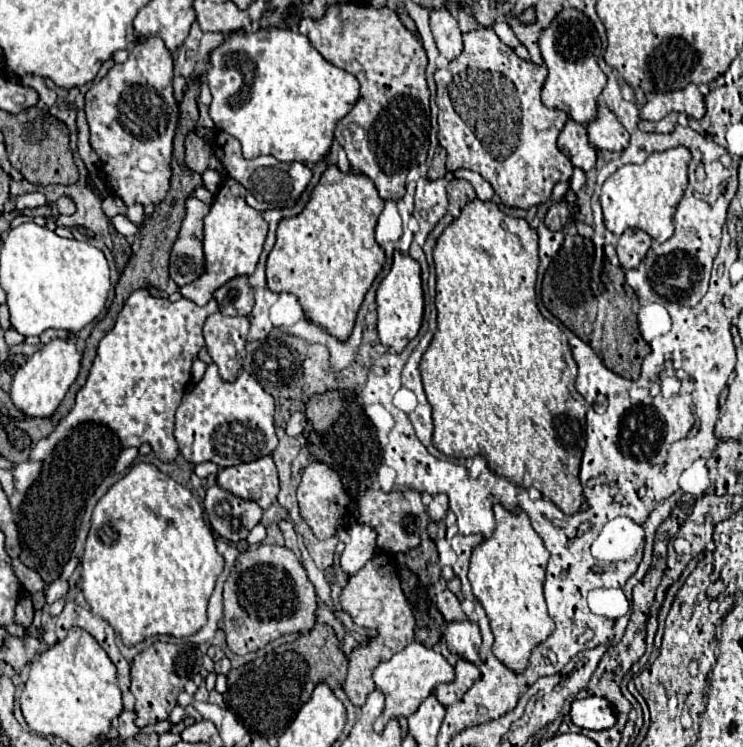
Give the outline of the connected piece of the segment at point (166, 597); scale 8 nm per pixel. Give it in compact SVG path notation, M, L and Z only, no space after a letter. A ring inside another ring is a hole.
M139 462L107 490L93 510L91 530L81 560L81 590L91 612L109 622L121 634L125 646L139 644L155 634L181 638L195 634L207 624L207 602L223 564L211 528L203 522L201 504L191 490L163 474L155 464Z

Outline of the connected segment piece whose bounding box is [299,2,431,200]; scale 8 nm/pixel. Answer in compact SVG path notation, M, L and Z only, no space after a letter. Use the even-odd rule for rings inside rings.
M365 2L329 4L321 18L317 20L303 18L299 22L299 32L311 40L311 44L327 62L351 72L361 84L361 96L357 104L345 118L341 118L341 122L335 128L335 140L347 152L351 168L355 172L367 174L375 182L375 188L383 200L403 198L409 168L415 166L415 162L419 162L421 156L427 156L429 150L431 122L429 122L429 88L425 82L425 68L429 60L421 40L401 24L399 16L393 10L389 10L387 6L373 8L371 4ZM347 124L361 126L365 130L363 136L353 138L353 132L345 132Z

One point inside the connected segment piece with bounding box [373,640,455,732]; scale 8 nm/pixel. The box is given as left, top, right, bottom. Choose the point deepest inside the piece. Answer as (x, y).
(412, 674)

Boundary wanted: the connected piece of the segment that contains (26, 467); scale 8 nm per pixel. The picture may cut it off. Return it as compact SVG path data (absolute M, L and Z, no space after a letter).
M23 462L17 468L13 468L13 478L15 478L15 490L19 494L25 494L29 486L37 480L41 470L41 462Z

